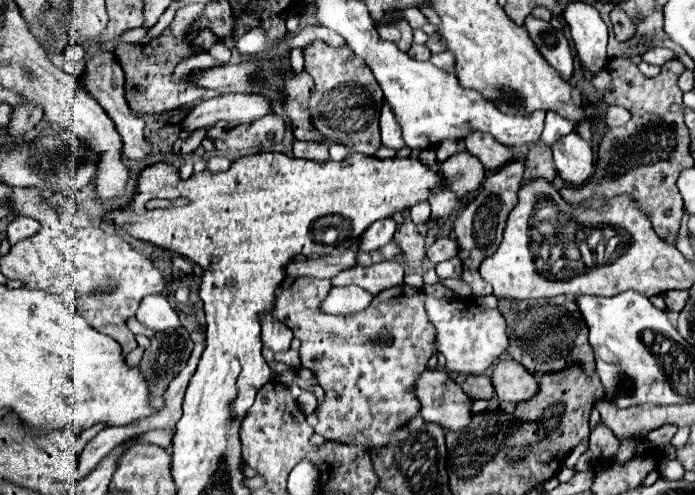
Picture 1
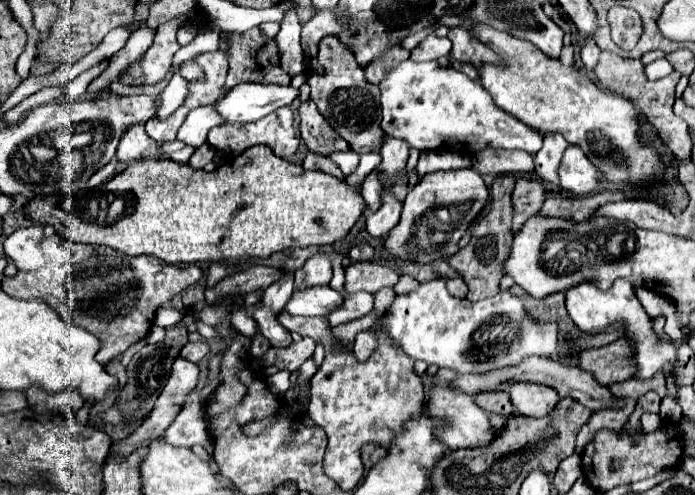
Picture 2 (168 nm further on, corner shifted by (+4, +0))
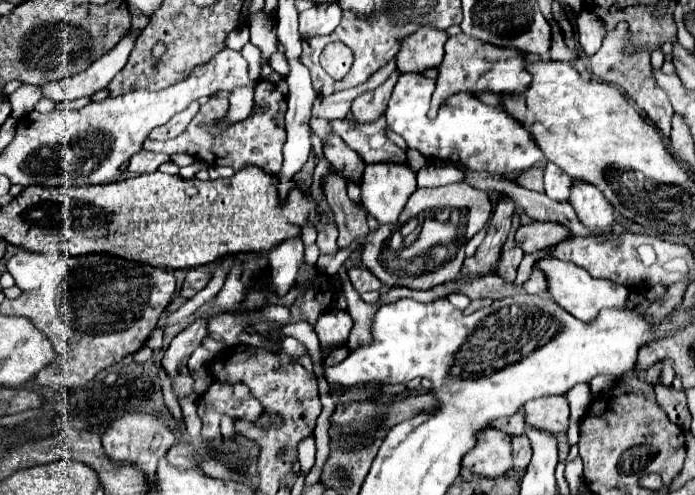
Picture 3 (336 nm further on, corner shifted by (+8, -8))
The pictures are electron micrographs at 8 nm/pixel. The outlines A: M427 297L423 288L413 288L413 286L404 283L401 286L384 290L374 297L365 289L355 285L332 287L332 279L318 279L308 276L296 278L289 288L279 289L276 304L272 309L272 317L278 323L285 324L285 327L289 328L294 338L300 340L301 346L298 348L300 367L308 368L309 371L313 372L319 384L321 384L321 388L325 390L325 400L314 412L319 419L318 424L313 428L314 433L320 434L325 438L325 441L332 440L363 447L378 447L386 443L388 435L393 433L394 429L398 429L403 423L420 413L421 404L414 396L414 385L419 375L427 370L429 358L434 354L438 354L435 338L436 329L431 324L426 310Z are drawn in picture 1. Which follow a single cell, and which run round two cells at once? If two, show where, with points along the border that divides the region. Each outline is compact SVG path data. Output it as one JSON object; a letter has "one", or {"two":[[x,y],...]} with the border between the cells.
{"A":{"two":[[332,287],[320,303],[321,308],[329,313],[355,313],[363,310],[374,297]]}}

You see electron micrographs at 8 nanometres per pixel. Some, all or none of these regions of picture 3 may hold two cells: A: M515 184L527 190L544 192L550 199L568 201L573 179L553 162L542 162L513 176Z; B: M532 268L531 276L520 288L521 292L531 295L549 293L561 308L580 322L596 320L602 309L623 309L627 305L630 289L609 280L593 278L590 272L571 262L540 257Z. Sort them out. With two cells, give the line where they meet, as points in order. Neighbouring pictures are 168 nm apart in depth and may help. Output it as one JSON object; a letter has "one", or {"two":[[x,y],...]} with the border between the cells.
{"A":{"two":[[544,162],[542,172],[544,191]]},"B":{"two":[[536,262],[536,265],[545,275],[548,292]]}}

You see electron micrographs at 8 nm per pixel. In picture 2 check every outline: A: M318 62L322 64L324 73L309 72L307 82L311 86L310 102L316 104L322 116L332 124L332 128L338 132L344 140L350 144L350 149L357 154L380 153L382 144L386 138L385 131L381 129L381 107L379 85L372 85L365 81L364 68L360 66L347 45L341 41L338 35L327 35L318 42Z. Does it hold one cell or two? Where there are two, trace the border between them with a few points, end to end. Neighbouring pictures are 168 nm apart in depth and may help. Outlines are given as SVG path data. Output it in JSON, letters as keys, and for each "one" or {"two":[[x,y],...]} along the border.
{"A":"one"}

